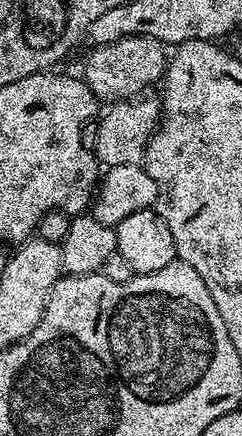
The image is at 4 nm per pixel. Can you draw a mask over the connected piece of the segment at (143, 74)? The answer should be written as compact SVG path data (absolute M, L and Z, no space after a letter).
M125 35L115 43L104 43L93 48L94 52L86 59L86 75L84 81L88 89L92 89L94 96L100 101L121 101L141 96L154 82L165 76L168 62L168 51L161 41L147 35Z

